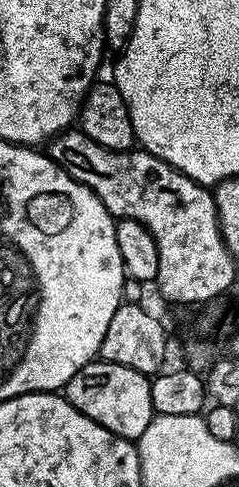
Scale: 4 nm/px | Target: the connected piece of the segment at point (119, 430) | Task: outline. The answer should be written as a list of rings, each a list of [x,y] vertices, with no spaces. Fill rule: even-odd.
[[[94,359],[88,361],[82,369],[65,385],[63,396],[87,419],[107,427],[120,437],[136,439],[154,419],[149,391],[150,378],[131,367]]]

